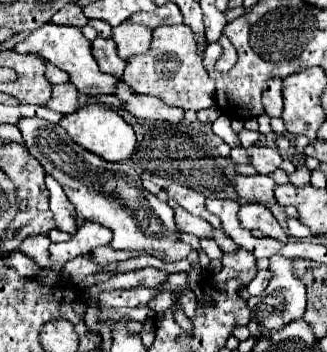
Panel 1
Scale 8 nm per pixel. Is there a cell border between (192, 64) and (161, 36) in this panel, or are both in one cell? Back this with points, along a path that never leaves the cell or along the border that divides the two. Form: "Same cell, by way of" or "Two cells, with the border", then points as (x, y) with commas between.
Same cell, by way of (177, 47)

